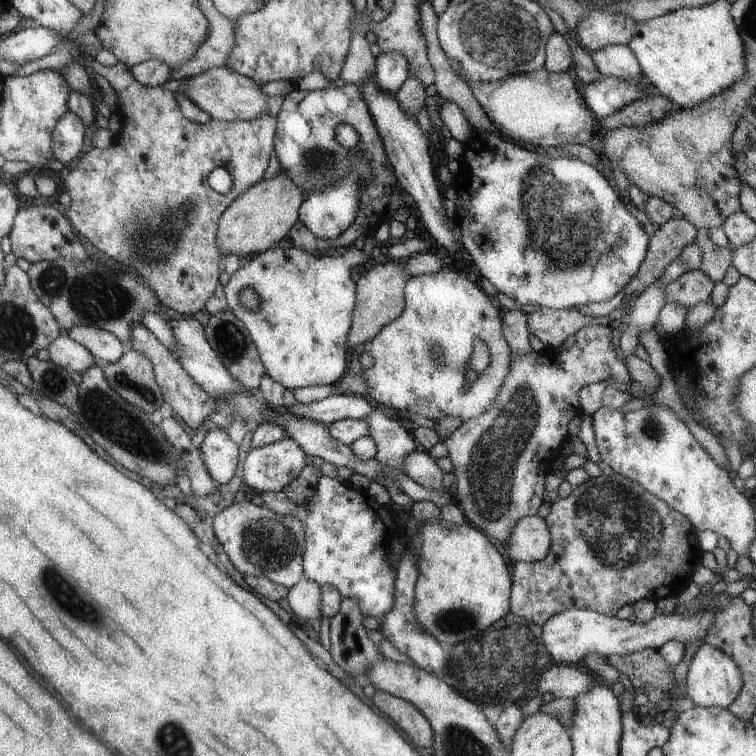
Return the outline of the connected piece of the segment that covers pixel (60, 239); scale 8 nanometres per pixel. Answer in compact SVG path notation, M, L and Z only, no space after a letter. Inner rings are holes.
M28 205L22 210L18 210L17 216L14 217L14 226L10 231L11 252L17 258L28 260L30 264L55 258L82 262L88 254L86 254L84 246L80 244L74 229L68 217L64 218L62 212L52 208L52 205Z

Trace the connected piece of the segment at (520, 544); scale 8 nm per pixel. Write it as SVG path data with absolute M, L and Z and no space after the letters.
M532 515L517 522L513 538L505 546L514 563L541 561L553 548L553 534L546 520Z

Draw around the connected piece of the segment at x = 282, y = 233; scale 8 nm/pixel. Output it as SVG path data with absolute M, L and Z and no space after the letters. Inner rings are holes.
M280 169L270 180L261 179L238 197L221 217L217 243L222 254L238 254L240 259L246 261L255 254L276 247L287 236L290 228L299 221L298 214L304 202L305 190L292 182L286 170Z

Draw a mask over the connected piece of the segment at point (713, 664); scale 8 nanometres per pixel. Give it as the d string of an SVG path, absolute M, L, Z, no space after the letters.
M703 642L690 660L688 673L684 680L685 691L687 696L692 698L695 706L726 709L741 694L742 675L740 667L725 651Z

